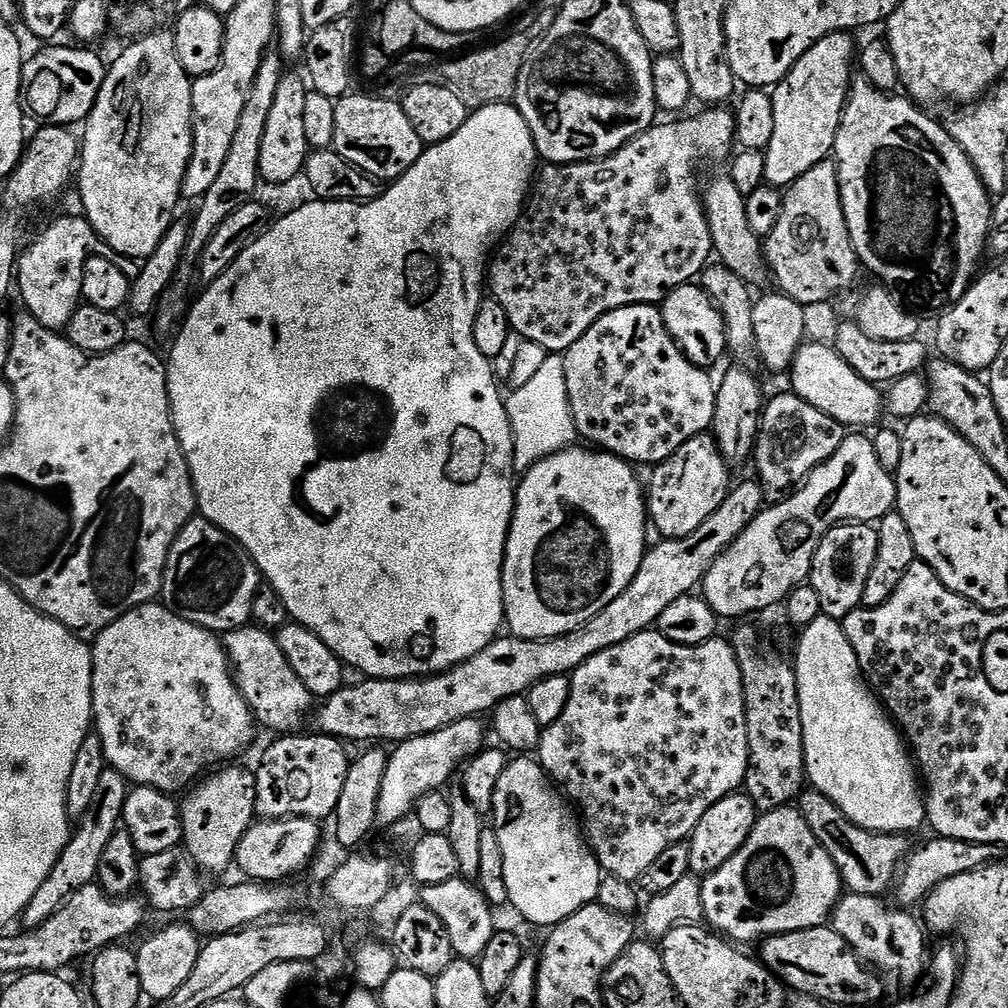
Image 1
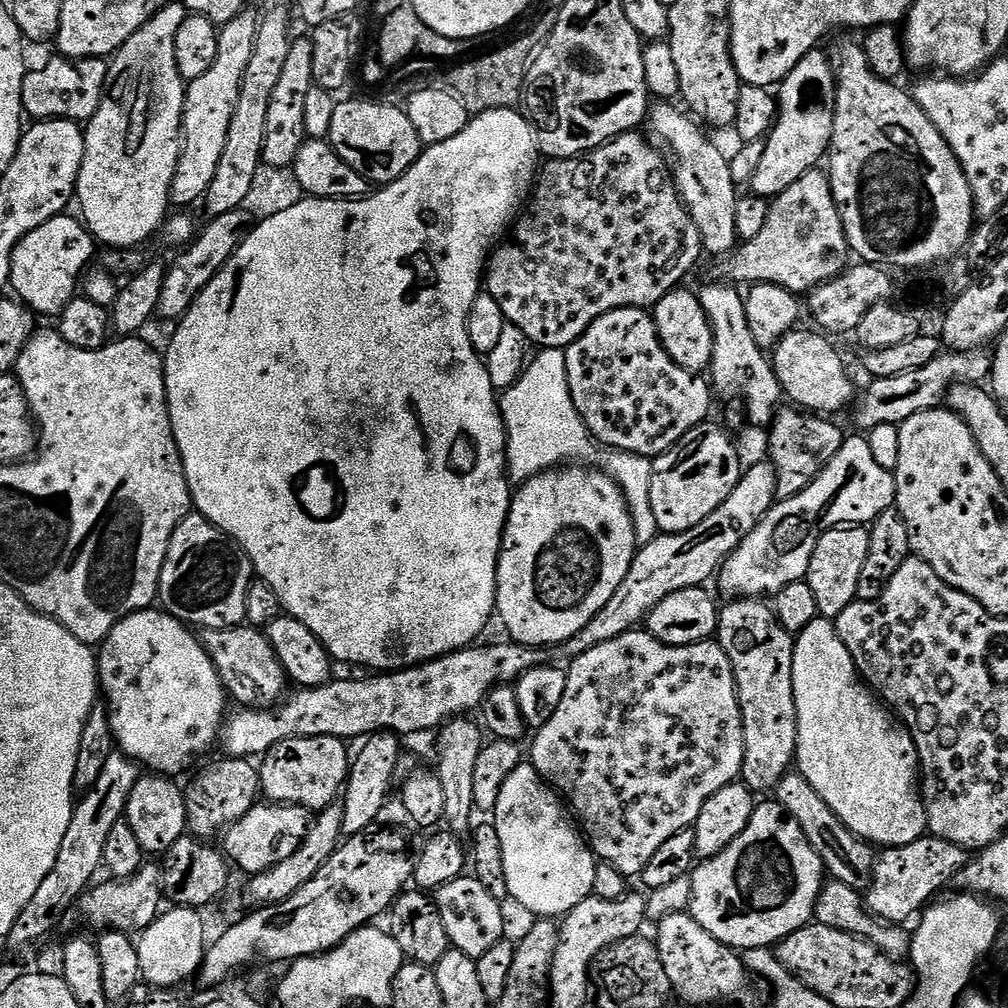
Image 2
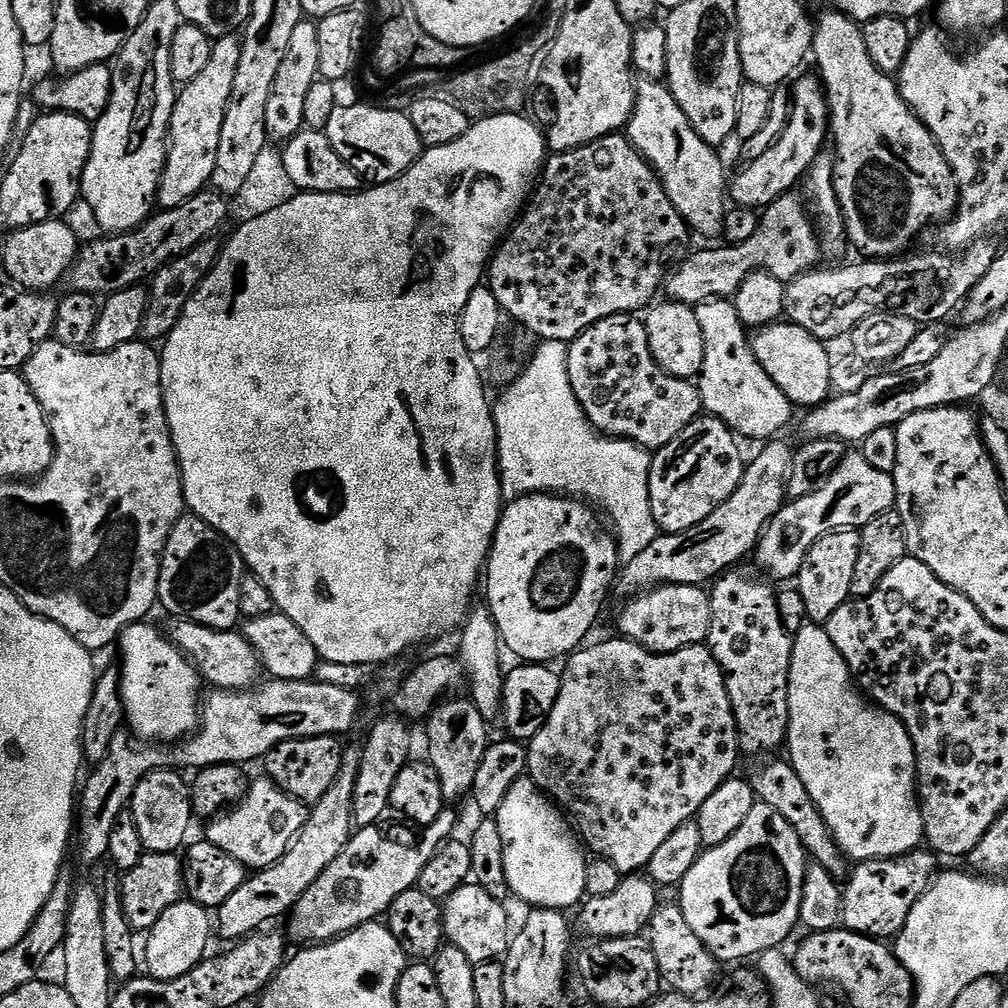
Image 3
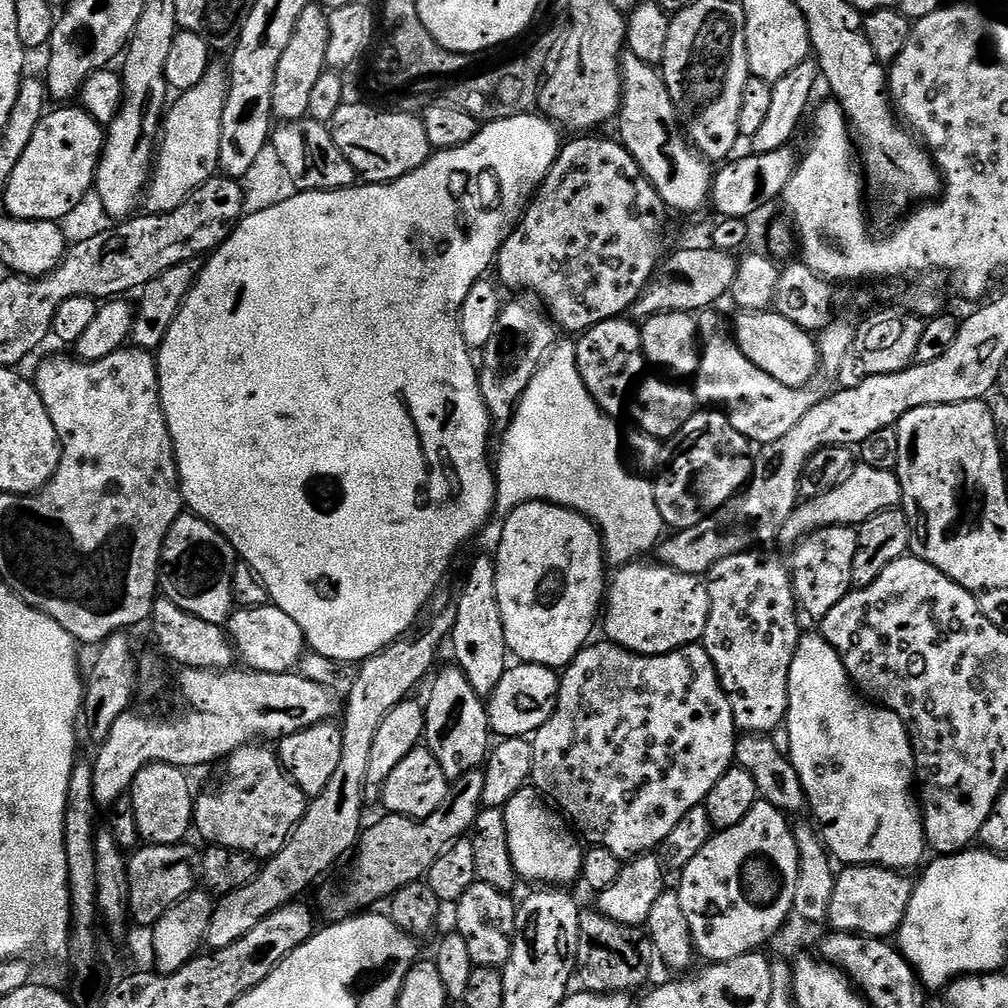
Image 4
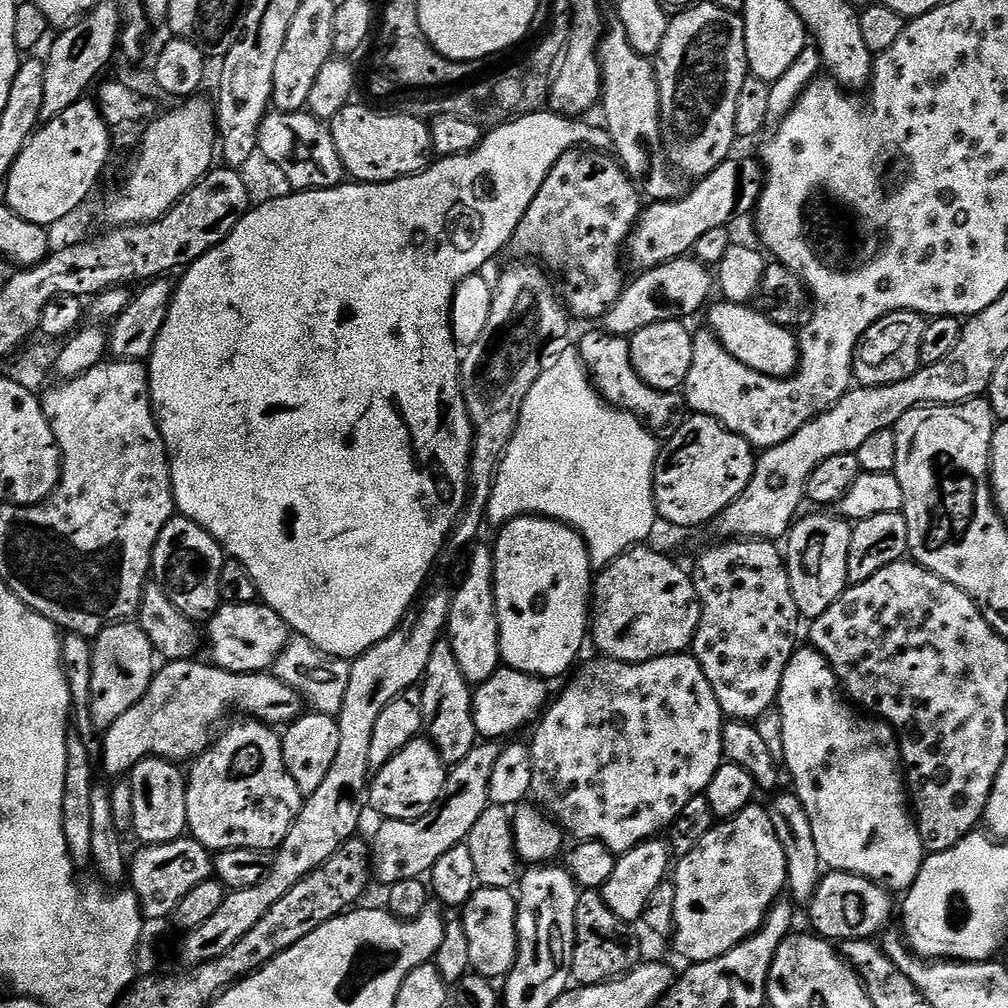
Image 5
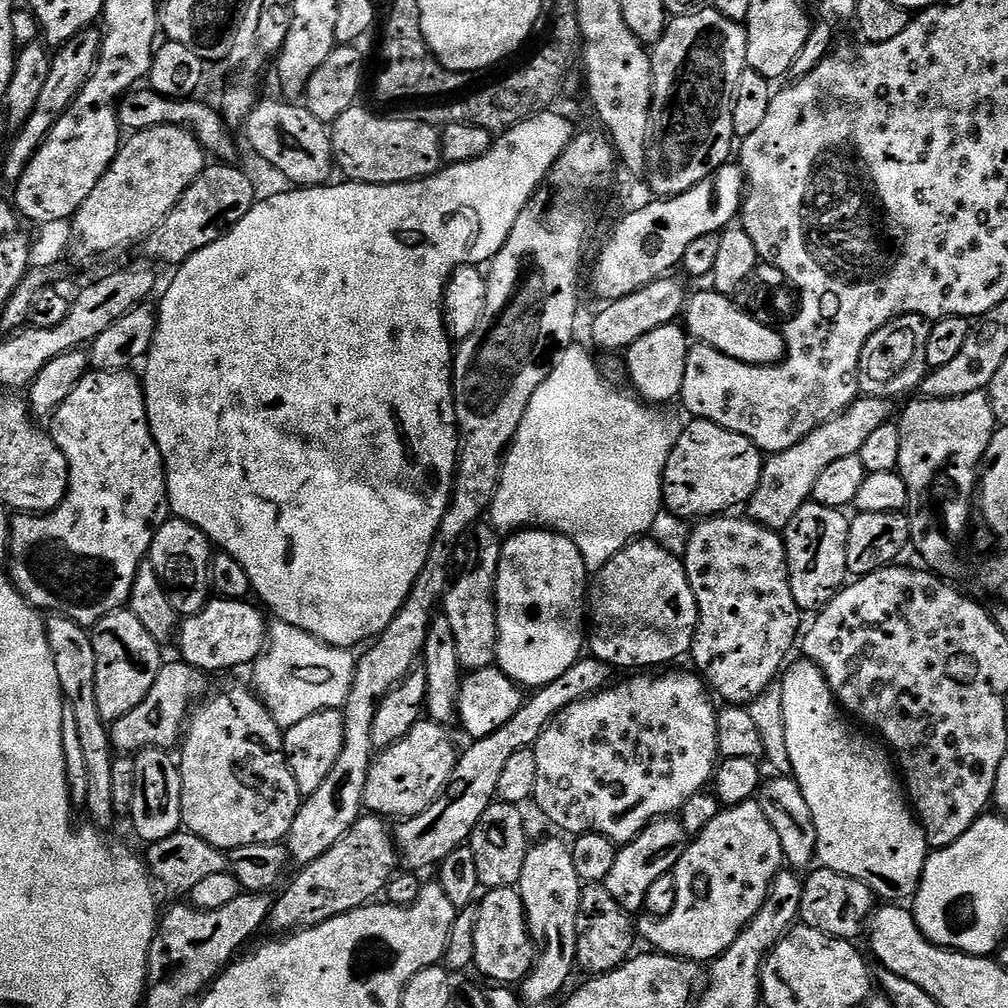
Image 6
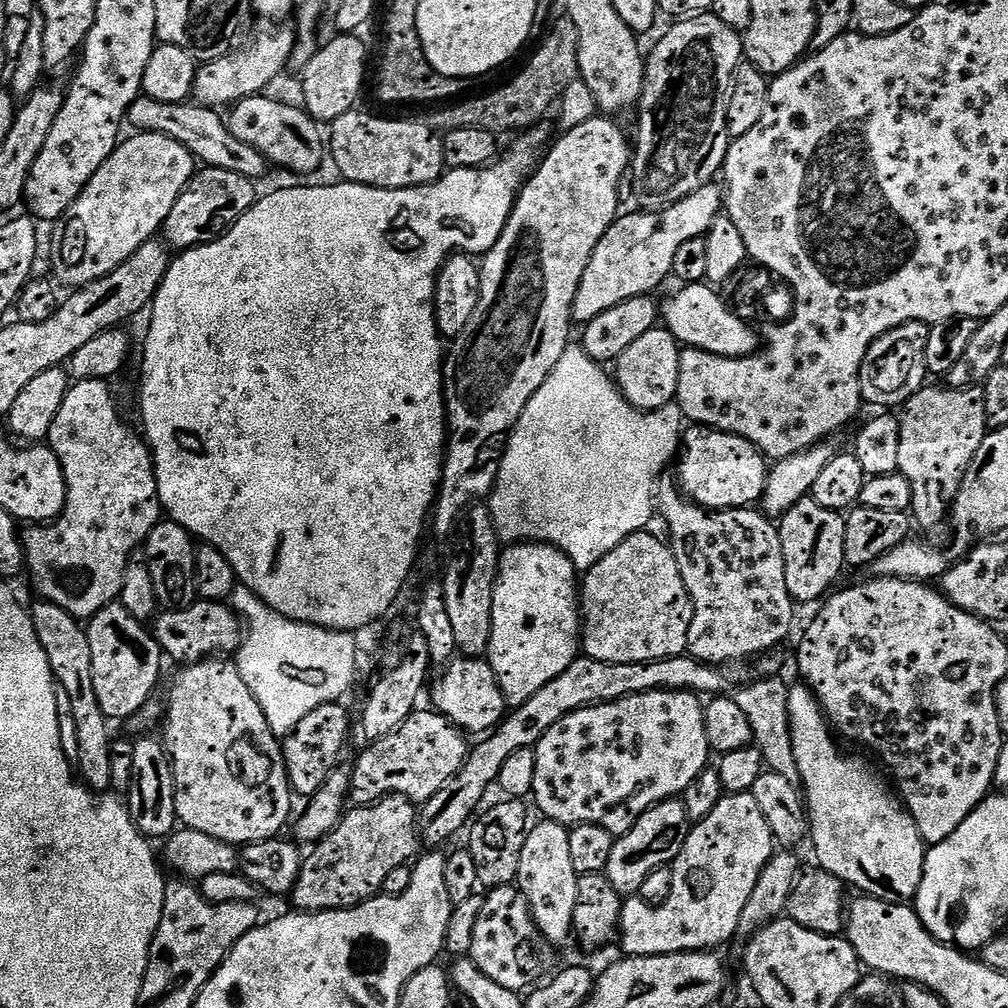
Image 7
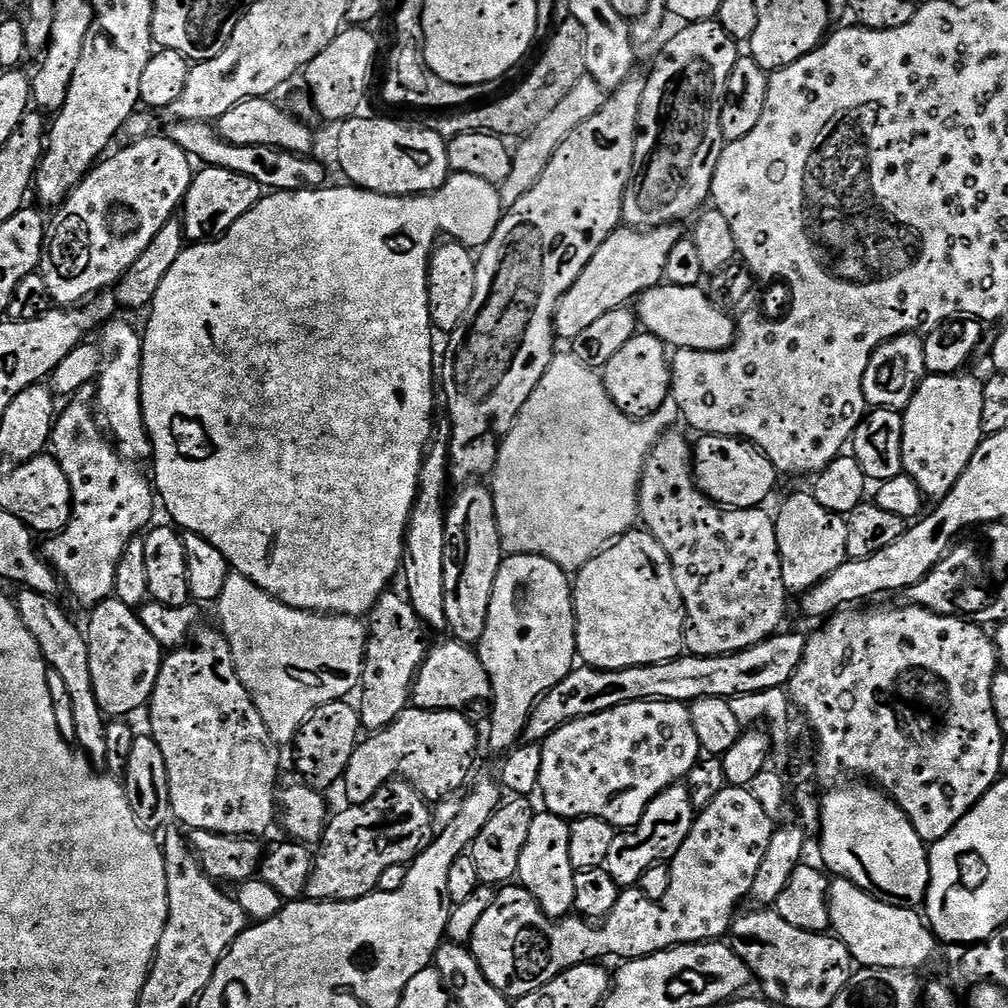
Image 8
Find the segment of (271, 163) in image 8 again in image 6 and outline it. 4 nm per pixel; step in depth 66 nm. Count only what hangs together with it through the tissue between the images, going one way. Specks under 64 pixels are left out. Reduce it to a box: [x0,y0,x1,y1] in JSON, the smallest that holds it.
[116,86,237,162]

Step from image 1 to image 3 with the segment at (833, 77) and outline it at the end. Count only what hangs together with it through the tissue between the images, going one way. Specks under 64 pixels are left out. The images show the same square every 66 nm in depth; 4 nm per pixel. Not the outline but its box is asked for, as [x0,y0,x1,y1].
[730,75,830,210]

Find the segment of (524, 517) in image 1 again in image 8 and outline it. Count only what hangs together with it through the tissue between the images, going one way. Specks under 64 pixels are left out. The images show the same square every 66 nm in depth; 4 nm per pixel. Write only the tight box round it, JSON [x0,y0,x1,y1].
[478,554,577,754]

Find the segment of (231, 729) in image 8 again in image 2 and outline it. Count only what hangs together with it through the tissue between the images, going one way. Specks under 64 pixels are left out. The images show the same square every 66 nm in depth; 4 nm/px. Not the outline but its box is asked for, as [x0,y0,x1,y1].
[222,802,312,874]

